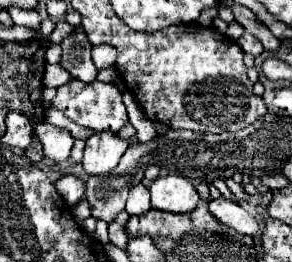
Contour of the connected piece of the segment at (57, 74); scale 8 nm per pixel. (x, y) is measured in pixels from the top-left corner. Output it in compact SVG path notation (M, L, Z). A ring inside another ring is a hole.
M47 66L47 70L45 70L45 88L57 88L57 86L61 86L61 84L69 84L69 72L65 72L65 68L61 68L61 66Z

